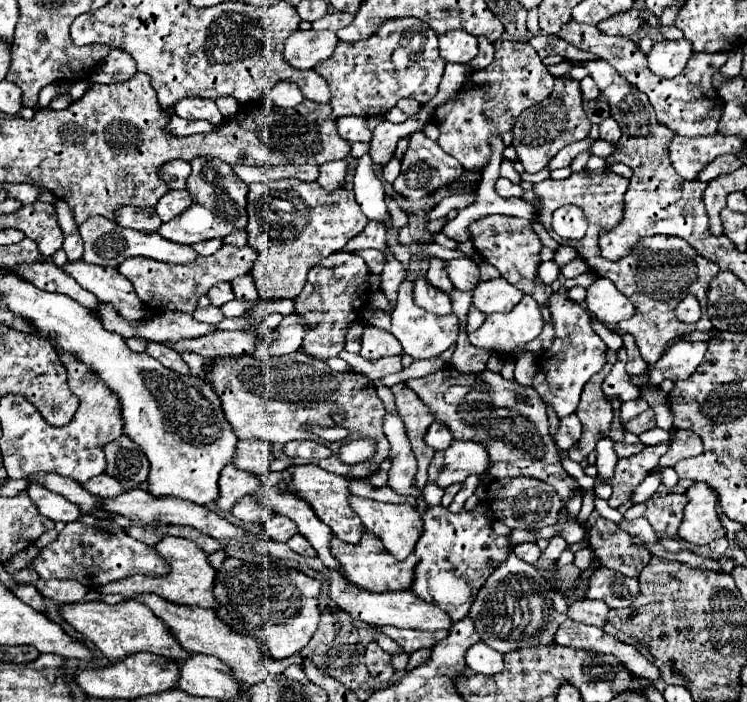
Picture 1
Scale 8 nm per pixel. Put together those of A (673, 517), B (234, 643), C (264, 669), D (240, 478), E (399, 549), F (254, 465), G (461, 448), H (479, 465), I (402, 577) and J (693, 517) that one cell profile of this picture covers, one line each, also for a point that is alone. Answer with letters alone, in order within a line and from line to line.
A
B C
D
E
F
G H
I
J

